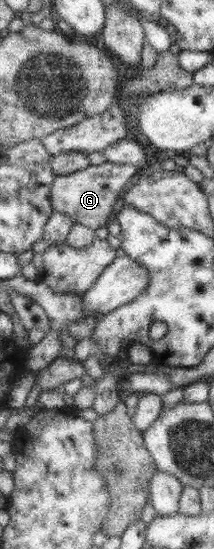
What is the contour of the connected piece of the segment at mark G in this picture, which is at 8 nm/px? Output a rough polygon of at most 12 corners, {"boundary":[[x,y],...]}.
{"boundary":[[105,160],[55,175],[53,211],[106,225],[140,169]]}

